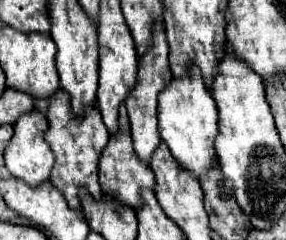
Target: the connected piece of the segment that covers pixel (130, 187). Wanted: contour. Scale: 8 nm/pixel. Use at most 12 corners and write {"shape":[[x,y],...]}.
{"shape":[[125,105],[99,159],[101,189],[127,207],[155,175],[139,161]]}

